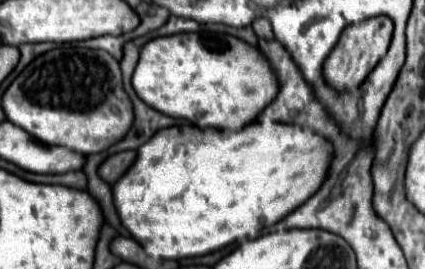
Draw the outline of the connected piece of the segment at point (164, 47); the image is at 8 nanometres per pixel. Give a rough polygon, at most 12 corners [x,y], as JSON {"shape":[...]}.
{"shape":[[213,32],[143,46],[133,88],[237,130],[279,94],[261,50]]}

